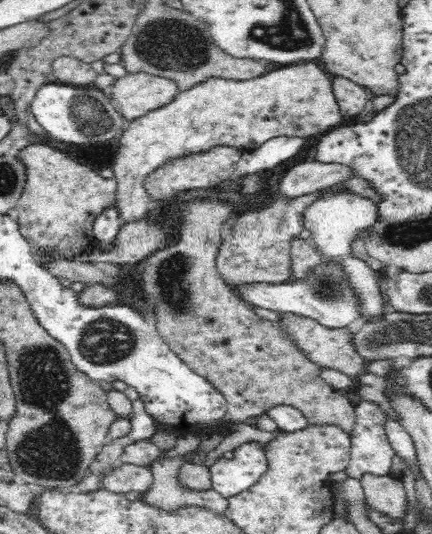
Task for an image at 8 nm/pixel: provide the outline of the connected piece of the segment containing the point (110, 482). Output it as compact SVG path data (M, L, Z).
M123 463L108 472L99 483L99 489L111 494L144 493L153 484L153 474L149 468Z

